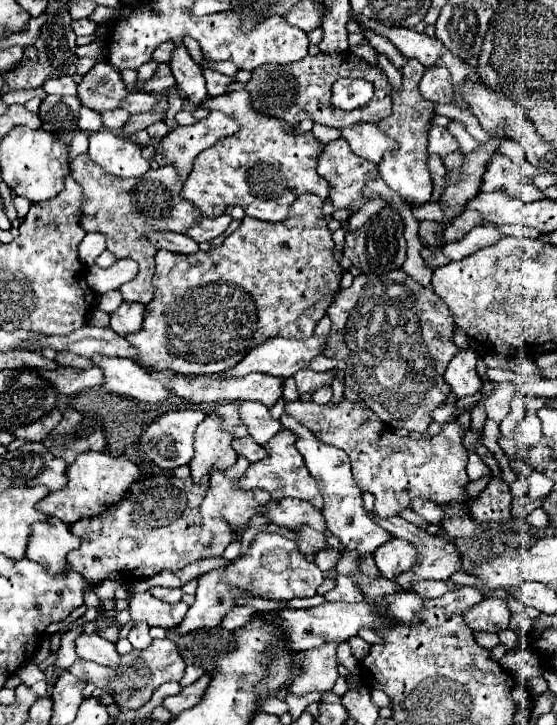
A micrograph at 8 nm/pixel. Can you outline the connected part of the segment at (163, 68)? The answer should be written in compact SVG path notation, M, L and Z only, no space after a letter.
M159 64L157 76L153 76L153 78L149 78L149 80L145 80L145 82L137 84L135 92L151 92L151 94L161 94L161 92L165 92L171 84L175 84L175 78L173 78L173 74L171 74L169 66L167 66L167 64Z

